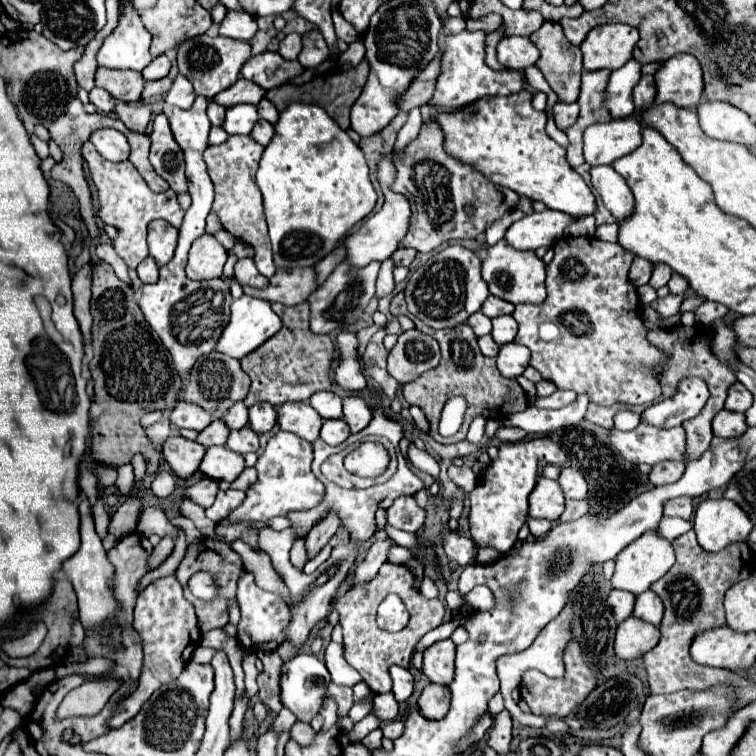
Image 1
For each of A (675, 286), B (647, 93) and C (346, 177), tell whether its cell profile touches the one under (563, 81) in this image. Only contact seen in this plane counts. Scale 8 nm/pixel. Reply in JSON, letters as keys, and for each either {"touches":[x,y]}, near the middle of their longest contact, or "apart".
{"A":"apart","B":"apart","C":"apart"}

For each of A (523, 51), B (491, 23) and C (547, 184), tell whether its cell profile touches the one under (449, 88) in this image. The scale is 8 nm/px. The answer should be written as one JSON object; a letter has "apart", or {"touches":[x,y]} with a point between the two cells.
{"A":{"touches":[513,69]},"B":{"touches":[475,30]},"C":{"touches":[479,99]}}

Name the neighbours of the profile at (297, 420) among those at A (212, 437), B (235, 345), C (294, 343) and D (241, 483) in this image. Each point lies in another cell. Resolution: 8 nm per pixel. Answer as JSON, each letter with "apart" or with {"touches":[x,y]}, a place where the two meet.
{"A":"apart","B":"apart","C":{"touches":[292,401]},"D":"apart"}

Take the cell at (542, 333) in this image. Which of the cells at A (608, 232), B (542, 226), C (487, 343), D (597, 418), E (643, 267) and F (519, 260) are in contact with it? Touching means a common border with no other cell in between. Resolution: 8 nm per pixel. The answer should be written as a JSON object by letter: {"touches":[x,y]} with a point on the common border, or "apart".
{"A":{"touches":[604,240]},"B":{"touches":[556,241]},"C":"apart","D":{"touches":[617,402]},"E":{"touches":[628,274]},"F":{"touches":[545,290]}}

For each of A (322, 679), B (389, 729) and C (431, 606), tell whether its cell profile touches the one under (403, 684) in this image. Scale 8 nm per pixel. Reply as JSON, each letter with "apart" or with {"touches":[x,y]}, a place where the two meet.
{"A":"apart","B":"apart","C":{"touches":[390,674]}}

